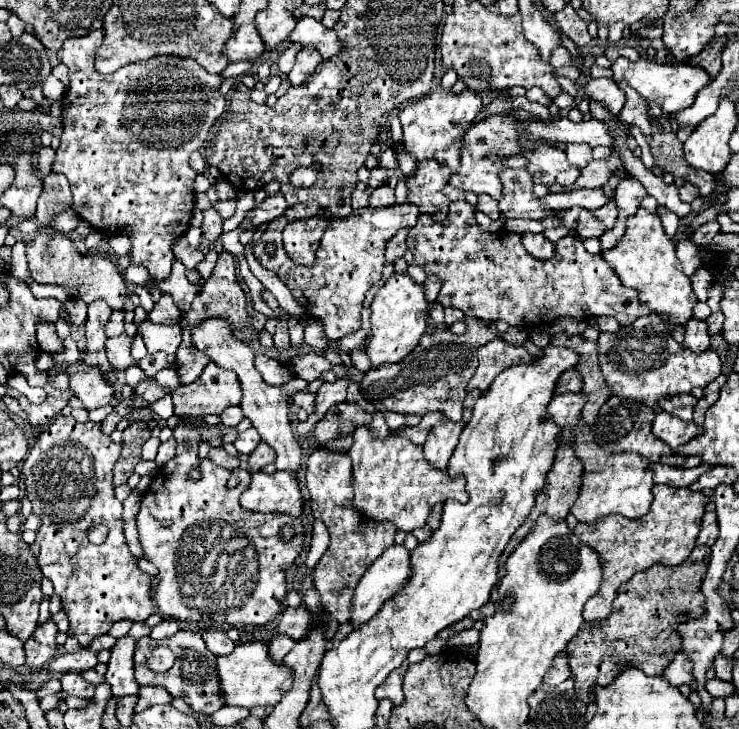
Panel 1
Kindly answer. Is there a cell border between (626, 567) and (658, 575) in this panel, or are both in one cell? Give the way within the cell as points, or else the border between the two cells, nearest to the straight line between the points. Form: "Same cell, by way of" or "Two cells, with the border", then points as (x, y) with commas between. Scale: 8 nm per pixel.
Two cells, with the border (618, 594), (620, 585), (627, 583), (636, 573), (646, 571), (646, 569), (653, 567), (656, 563), (678, 566), (683, 562)

